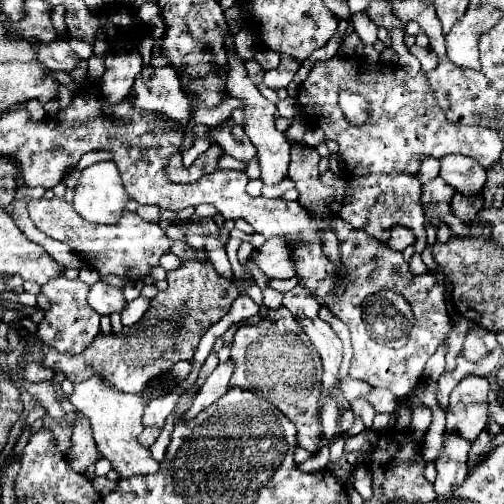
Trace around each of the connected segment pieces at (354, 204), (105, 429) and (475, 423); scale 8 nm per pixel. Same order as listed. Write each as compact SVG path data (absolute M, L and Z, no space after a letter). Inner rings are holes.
M337 54L329 60L313 62L313 68L307 76L309 78L299 88L299 104L309 112L321 112L317 124L325 130L327 138L333 138L339 144L347 186L351 188L349 202L345 202L339 210L339 218L353 224L355 230L367 232L379 242L387 242L391 226L407 226L415 232L415 252L421 254L425 248L425 218L421 210L417 178L421 156L441 158L445 154L463 154L475 158L483 168L491 168L499 162L503 152L503 140L499 132L483 126L449 122L443 110L439 110L423 70L417 76L409 76L399 66L383 66L379 62L369 64L365 58ZM337 88L371 94L371 124L347 124L337 106ZM493 134L495 146L489 146L493 144Z
M93 374L89 380L75 384L73 394L69 396L69 402L75 404L75 408L91 420L91 430L97 442L97 450L107 460L113 462L113 470L121 478L129 478L133 474L149 474L149 472L159 470L159 462L151 458L149 450L141 446L137 440L137 436L143 430L141 416L151 398L153 396L145 392L139 392L139 394L119 392L113 386L109 386L101 374Z
M479 376L463 378L449 398L445 432L457 430L461 438L475 442L481 430L487 426L487 394L489 380Z

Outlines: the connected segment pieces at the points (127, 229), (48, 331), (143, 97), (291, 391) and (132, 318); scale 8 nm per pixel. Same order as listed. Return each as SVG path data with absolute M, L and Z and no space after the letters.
M59 198L27 200L27 210L41 232L69 244L73 252L87 254L83 258L99 272L101 278L107 274L115 274L123 280L143 278L153 266L159 264L159 258L171 248L171 240L165 236L163 228L157 222L145 222L135 212L125 212L113 226L101 226L85 222L69 202Z
M63 274L53 278L49 284L41 288L41 292L51 300L51 308L45 312L45 320L37 328L37 336L49 342L59 352L79 354L87 348L87 344L99 334L99 314L87 304L89 286L81 280L67 280Z
M171 66L143 68L135 82L135 104L145 110L165 112L171 120L189 124L193 120L191 100L181 90L177 72Z
M285 306L267 310L265 320L251 326L251 334L255 336L251 336L249 346L231 346L231 362L235 370L229 388L251 390L275 404L289 420L295 422L299 446L309 452L317 452L317 442L321 438L321 356L317 350L313 350L305 330L301 330L301 322L297 322L297 318L293 318Z
M137 298L137 300L133 300L133 302L127 302L125 310L121 312L121 322L123 322L123 326L133 326L133 324L137 324L137 322L143 318L143 314L147 312L147 308L149 308L149 298Z

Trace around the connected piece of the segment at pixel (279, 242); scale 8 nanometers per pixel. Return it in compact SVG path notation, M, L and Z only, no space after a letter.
M285 236L269 238L255 254L255 262L267 278L293 278L295 276L293 250L289 250L289 242L285 242Z

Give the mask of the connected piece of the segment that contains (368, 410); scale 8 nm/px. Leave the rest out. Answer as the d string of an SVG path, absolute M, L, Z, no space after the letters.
M363 396L363 398L357 398L351 402L351 410L363 420L365 428L371 428L371 422L373 422L373 416L375 416L375 410L373 406L369 404L369 400Z

